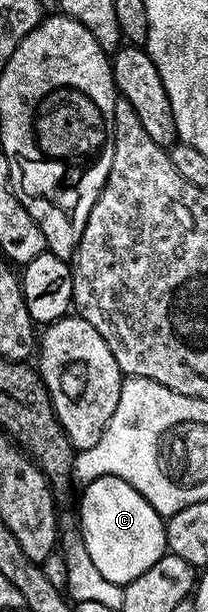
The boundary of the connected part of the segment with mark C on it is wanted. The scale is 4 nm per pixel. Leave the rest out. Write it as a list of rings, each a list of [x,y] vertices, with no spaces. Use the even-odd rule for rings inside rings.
[[[103,476],[88,483],[81,494],[81,512],[79,511],[79,529],[87,553],[91,556],[92,563],[99,568],[99,573],[111,584],[126,586],[131,580],[143,576],[155,560],[159,560],[167,553],[165,544],[166,519],[127,480],[119,480],[115,476]]]

